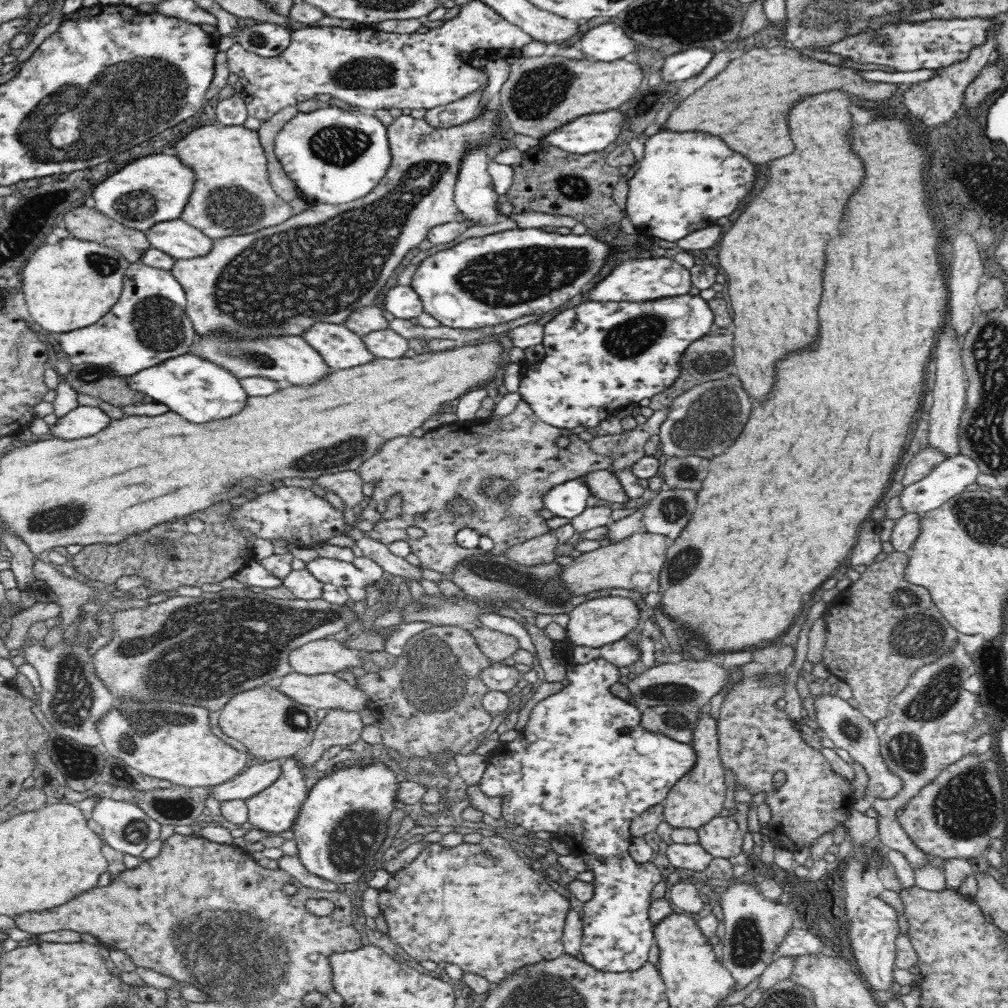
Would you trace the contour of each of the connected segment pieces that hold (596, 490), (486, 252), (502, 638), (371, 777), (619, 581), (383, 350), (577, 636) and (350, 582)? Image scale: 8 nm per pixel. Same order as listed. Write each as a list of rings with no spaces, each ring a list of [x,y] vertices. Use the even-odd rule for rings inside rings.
[[[606,469],[585,474],[583,479],[591,494],[605,500],[605,504],[618,507],[630,499],[617,479],[617,475]]]
[[[515,228],[511,230],[506,230],[498,232],[495,234],[490,234],[477,238],[464,239],[458,242],[455,246],[451,248],[440,250],[435,254],[432,254],[422,260],[414,272],[414,278],[412,278],[412,283],[409,285],[416,291],[416,294],[420,297],[423,304],[423,311],[426,314],[430,314],[432,318],[436,318],[442,326],[447,326],[450,328],[463,328],[468,329],[478,329],[484,328],[486,326],[496,326],[496,324],[504,324],[504,322],[516,320],[524,316],[538,316],[538,314],[544,314],[550,310],[559,306],[567,306],[568,300],[574,298],[576,294],[580,294],[580,290],[584,290],[584,286],[602,270],[602,264],[612,256],[612,249],[608,243],[596,239],[592,235],[574,235],[574,233],[562,235],[558,233],[549,233],[542,231],[542,229],[521,229]]]
[[[473,626],[469,631],[480,651],[493,663],[504,661],[520,649],[518,640],[490,628]]]
[[[384,763],[368,766],[346,766],[338,768],[330,774],[324,774],[308,791],[305,801],[292,828],[292,838],[296,841],[298,856],[304,868],[330,882],[350,884],[362,878],[364,870],[375,862],[376,852],[386,838],[386,830],[390,813],[394,810],[394,802],[398,787],[402,782],[396,772]]]
[[[632,534],[620,542],[608,543],[576,557],[563,566],[559,580],[569,588],[569,592],[578,595],[587,595],[606,588],[626,588],[641,593],[660,592],[659,576],[668,547],[667,537],[661,534]]]
[[[392,329],[375,330],[362,336],[366,348],[376,358],[398,358],[409,349],[408,340]]]
[[[599,597],[580,603],[570,612],[570,622],[566,626],[566,639],[572,645],[588,648],[601,648],[612,645],[636,629],[640,622],[638,605],[627,597]]]
[[[318,557],[306,563],[310,574],[313,574],[320,582],[336,586],[358,586],[370,590],[367,586],[376,581],[365,580],[365,574],[356,568],[352,562],[342,562],[332,558]]]

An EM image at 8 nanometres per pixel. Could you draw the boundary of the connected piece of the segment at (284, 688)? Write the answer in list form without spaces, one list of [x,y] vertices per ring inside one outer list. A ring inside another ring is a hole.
[[[293,672],[280,678],[278,691],[300,705],[325,709],[342,709],[358,712],[368,708],[369,698],[360,688],[350,686],[349,682],[335,674],[316,674],[307,676]]]

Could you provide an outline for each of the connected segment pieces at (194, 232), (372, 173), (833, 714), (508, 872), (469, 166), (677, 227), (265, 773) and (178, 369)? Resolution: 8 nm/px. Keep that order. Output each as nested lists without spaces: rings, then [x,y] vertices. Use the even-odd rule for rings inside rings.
[[[182,219],[157,222],[144,233],[152,248],[174,259],[204,256],[213,245],[212,238]]]
[[[331,106],[309,113],[298,112],[276,133],[274,154],[288,178],[296,184],[298,192],[308,200],[318,200],[324,204],[352,202],[372,192],[387,174],[392,159],[387,128],[370,111],[360,108],[358,110]]]
[[[821,694],[815,698],[815,714],[823,735],[830,738],[836,747],[848,751],[850,757],[864,767],[868,775],[865,788],[866,797],[894,798],[902,790],[902,779],[892,773],[892,770],[888,769],[888,765],[885,764],[884,758],[881,756],[879,736],[875,731],[875,725],[867,716],[864,716],[847,701],[837,695],[832,696],[832,694]]]
[[[498,834],[482,837],[481,841],[476,844],[463,841],[454,847],[444,847],[440,843],[428,843],[410,864],[393,873],[386,886],[380,889],[379,907],[390,930],[391,940],[402,947],[412,961],[415,960],[415,963],[422,960],[432,960],[436,963],[451,962],[460,966],[463,971],[470,971],[487,978],[492,984],[503,981],[523,966],[536,964],[543,960],[552,960],[564,953],[563,928],[567,912],[571,909],[568,895],[549,881],[546,876],[544,877],[542,871],[532,869],[529,859],[516,855],[516,851],[512,849],[508,841]]]
[[[478,146],[476,150],[466,153],[460,162],[460,172],[458,172],[458,180],[453,192],[459,213],[464,214],[468,220],[475,220],[478,225],[490,225],[503,220],[502,217],[498,217],[501,215],[497,209],[500,195],[494,191],[492,178],[488,173],[488,162],[485,148]]]
[[[661,126],[656,134],[644,142],[644,159],[628,182],[625,213],[638,229],[638,233],[656,238],[661,243],[674,245],[680,238],[714,225],[718,218],[730,216],[738,208],[738,204],[750,194],[756,176],[756,166],[734,150],[730,150],[720,138],[702,132],[670,132]]]
[[[254,761],[248,765],[242,774],[236,775],[228,782],[212,787],[208,797],[215,797],[220,803],[247,798],[258,794],[268,788],[282,774],[282,761]]]
[[[189,352],[133,374],[128,383],[132,390],[150,396],[154,402],[166,404],[170,410],[196,424],[238,414],[248,398],[236,375]]]

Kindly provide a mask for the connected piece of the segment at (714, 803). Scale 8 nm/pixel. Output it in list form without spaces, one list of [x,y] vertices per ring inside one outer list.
[[[708,708],[696,710],[697,721],[692,731],[692,749],[696,753],[695,765],[670,789],[663,800],[663,817],[673,828],[700,829],[708,821],[719,816],[724,808],[726,796],[726,780],[724,779],[725,766],[719,754],[719,736],[717,722],[710,717]]]

